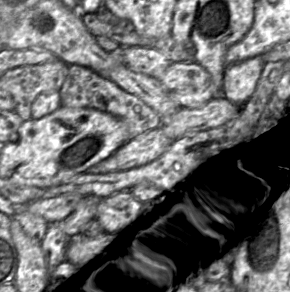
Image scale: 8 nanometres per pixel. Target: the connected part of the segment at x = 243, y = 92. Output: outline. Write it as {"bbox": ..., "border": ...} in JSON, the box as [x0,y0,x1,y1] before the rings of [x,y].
{"bbox":[222,56,264,108],"border":[[[255,56],[226,67],[222,96],[241,108],[254,93],[264,64],[262,56]]]}

